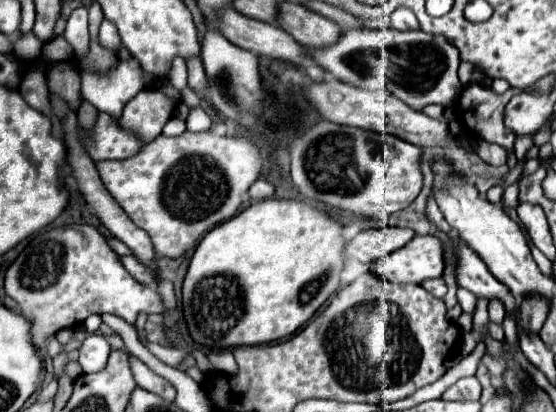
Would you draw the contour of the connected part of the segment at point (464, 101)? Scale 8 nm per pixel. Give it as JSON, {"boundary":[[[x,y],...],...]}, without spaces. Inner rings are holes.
{"boundary":[[[482,84],[466,86],[458,98],[460,118],[482,140],[510,148],[516,136],[502,124],[502,114],[508,100],[520,92],[522,90],[510,88],[504,94],[494,94],[490,88]]]}

